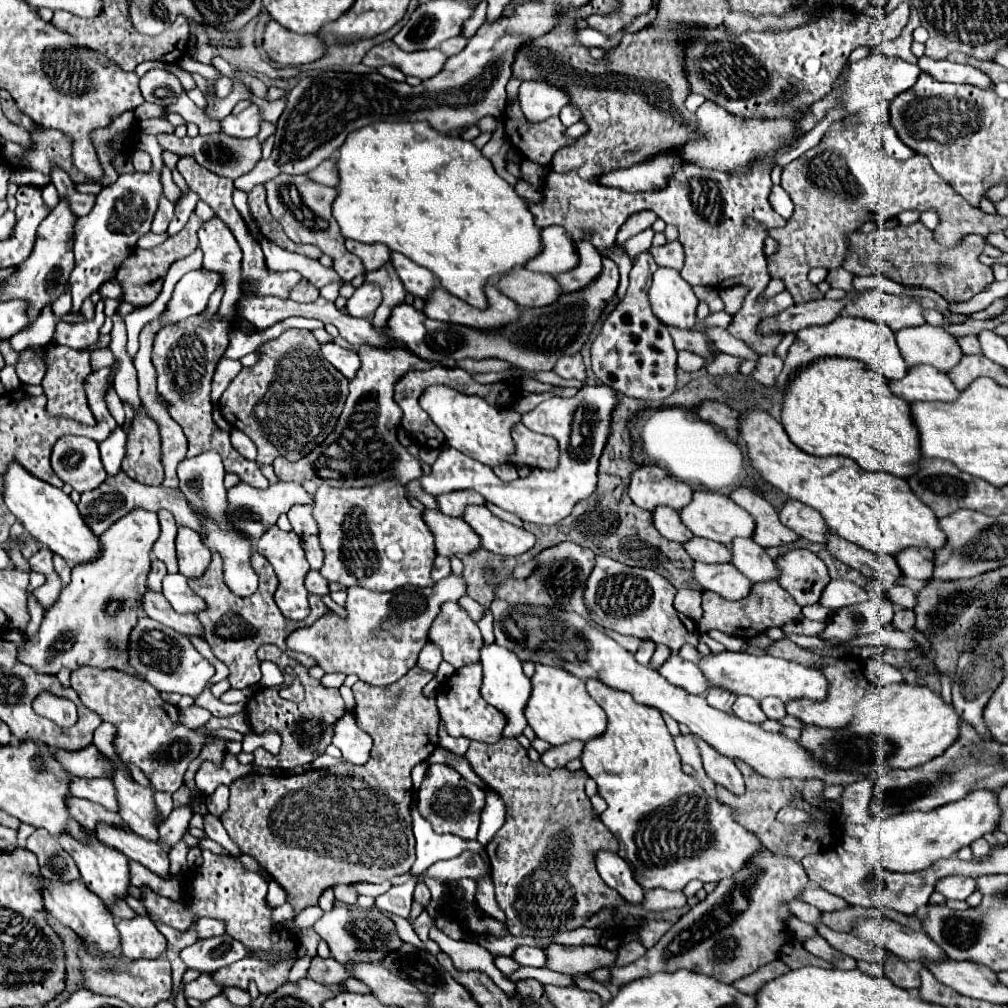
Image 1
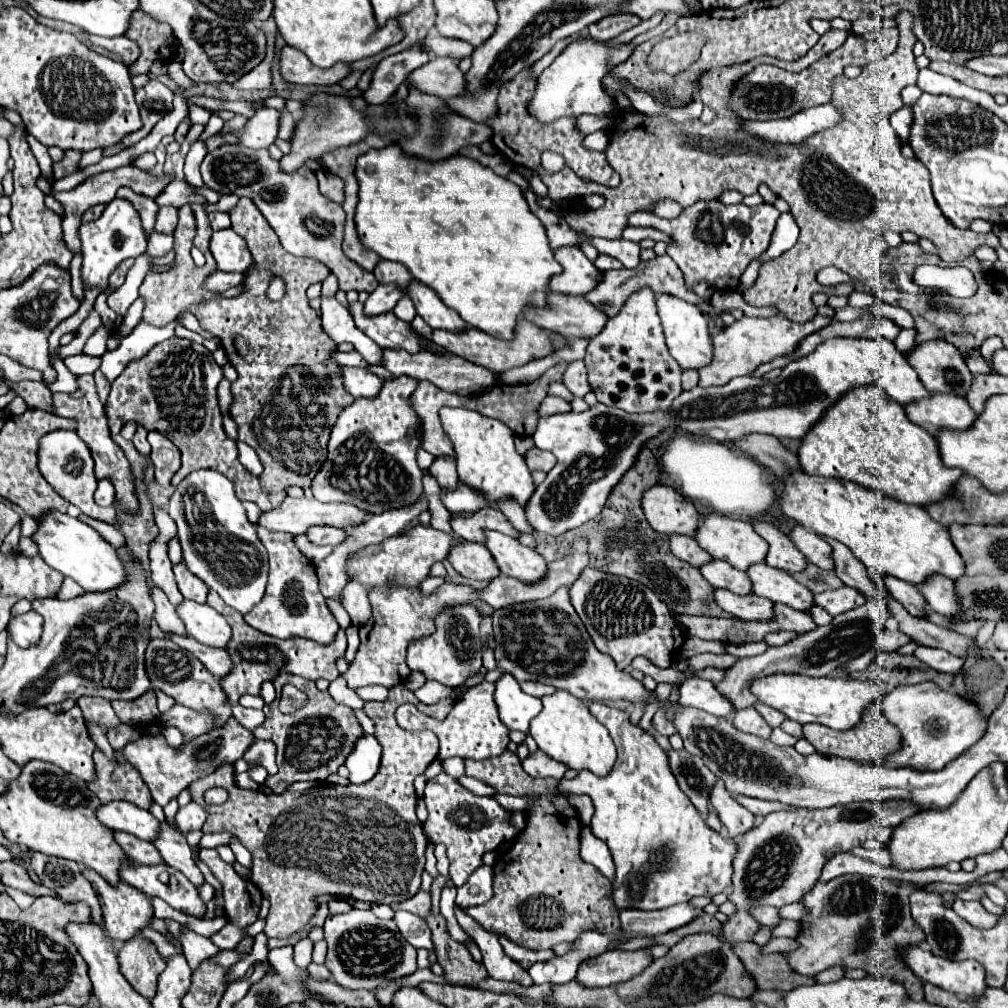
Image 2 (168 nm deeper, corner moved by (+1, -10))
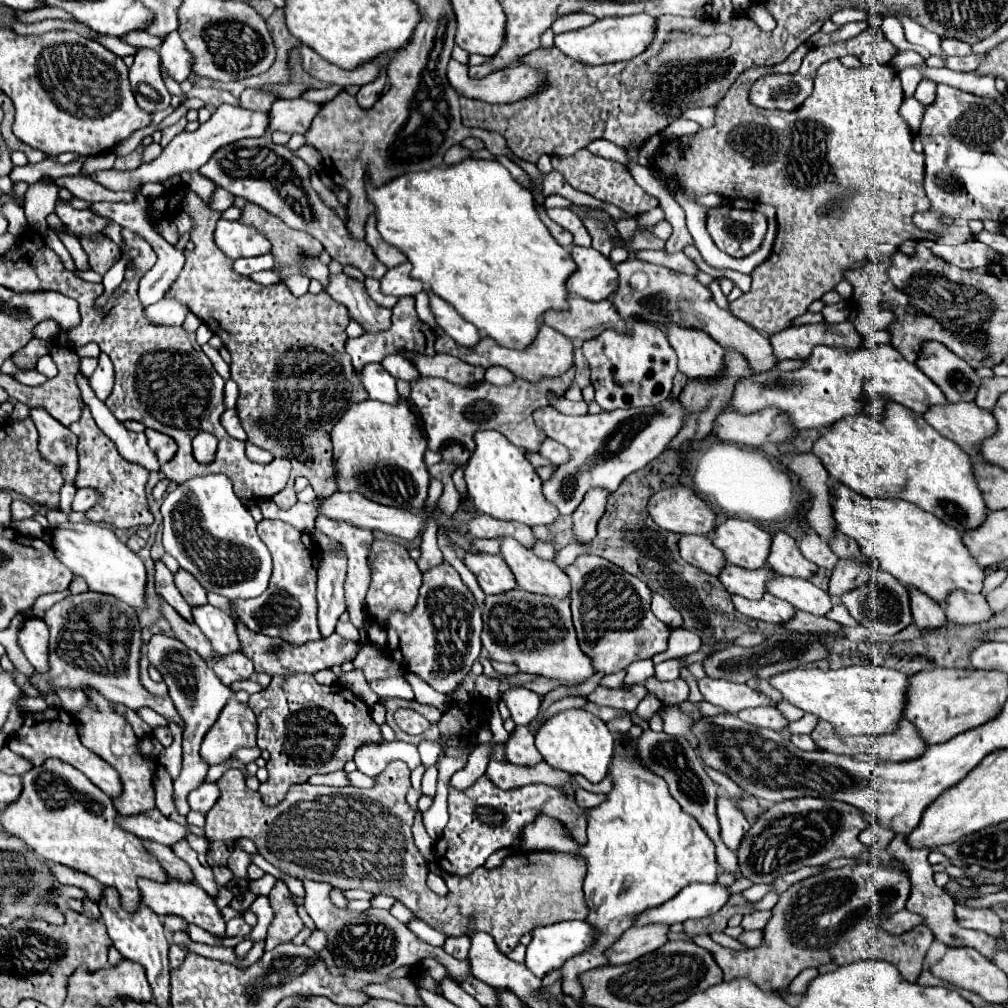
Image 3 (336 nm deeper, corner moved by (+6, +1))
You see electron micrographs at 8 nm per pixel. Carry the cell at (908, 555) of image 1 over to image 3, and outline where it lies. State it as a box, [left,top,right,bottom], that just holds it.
[942,593,992,623]

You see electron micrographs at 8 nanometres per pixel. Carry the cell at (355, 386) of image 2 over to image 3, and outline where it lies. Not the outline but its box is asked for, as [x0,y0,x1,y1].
[356,363,398,403]

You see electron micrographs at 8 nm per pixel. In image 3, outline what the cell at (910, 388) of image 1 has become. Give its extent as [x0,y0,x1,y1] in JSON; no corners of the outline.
[924,403,996,455]

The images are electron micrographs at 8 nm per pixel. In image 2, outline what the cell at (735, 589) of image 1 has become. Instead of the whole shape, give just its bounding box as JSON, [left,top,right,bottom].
[715,590,773,620]

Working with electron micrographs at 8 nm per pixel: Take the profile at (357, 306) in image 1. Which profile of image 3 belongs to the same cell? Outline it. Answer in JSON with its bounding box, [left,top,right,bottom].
[380,261,424,297]

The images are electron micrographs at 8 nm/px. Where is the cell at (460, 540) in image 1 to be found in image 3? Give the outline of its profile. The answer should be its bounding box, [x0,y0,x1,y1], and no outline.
[464,551,516,595]

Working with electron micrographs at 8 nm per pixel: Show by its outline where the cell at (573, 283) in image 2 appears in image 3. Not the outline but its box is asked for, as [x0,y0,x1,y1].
[568,247,618,301]

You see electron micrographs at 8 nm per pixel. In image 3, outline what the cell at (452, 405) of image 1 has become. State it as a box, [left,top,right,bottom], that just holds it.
[464,429,558,527]

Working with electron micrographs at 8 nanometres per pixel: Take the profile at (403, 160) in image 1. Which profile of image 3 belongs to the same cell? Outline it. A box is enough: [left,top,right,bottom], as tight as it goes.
[366,159,576,349]

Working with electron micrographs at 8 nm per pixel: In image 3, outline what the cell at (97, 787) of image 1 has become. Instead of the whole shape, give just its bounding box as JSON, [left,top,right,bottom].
[116,809,186,847]

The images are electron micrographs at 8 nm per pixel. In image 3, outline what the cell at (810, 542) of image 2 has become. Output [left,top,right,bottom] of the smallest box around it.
[800,533,838,569]

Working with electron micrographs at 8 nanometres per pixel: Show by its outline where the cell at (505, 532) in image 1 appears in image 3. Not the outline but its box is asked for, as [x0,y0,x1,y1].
[500,537,570,597]

